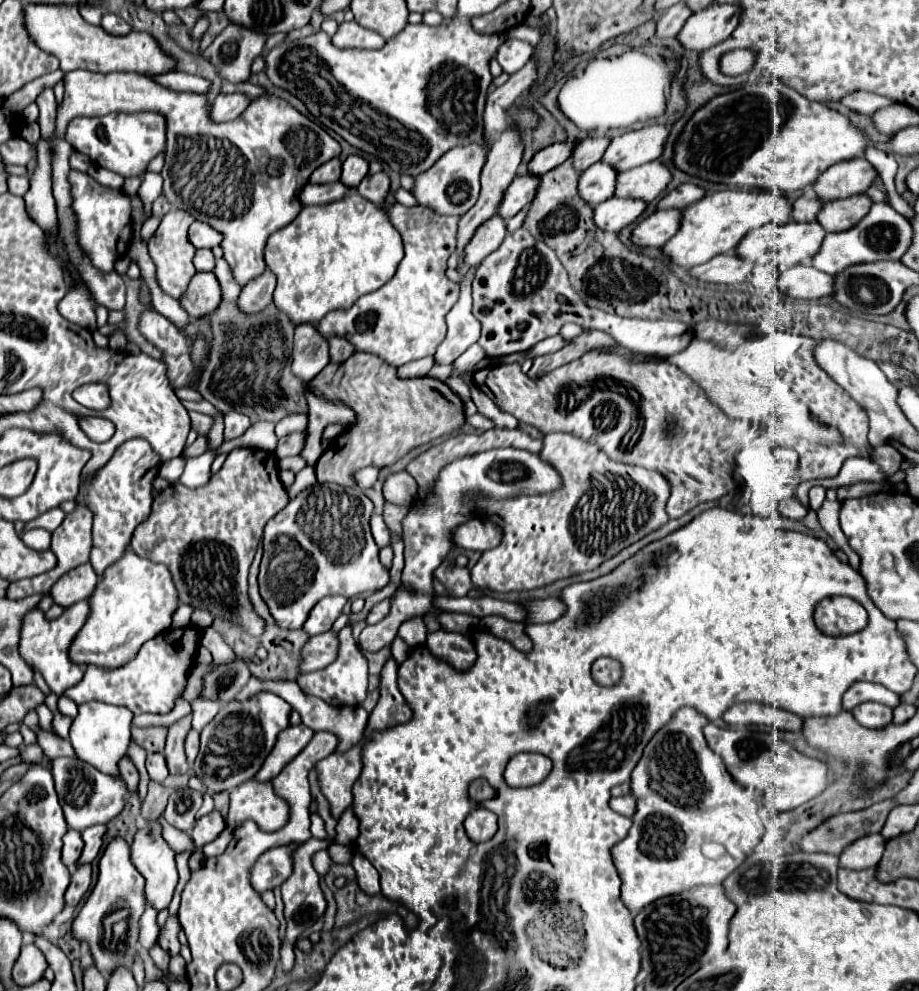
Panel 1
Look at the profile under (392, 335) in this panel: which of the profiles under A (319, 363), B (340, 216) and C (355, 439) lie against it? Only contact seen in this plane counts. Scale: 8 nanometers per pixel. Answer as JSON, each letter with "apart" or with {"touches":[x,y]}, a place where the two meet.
{"A":{"touches":[320,332]},"B":{"touches":[388,280]},"C":{"touches":[378,357]}}

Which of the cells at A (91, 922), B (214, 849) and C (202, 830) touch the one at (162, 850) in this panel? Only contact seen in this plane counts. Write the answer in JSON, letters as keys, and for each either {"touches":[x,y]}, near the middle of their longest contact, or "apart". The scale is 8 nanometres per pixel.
{"A":{"touches":[138,873]},"B":"apart","C":"apart"}

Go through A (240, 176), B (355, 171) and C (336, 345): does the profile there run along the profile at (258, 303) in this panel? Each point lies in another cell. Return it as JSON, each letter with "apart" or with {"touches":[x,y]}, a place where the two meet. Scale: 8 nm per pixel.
{"A":{"touches":[252,278]},"B":"apart","C":"apart"}

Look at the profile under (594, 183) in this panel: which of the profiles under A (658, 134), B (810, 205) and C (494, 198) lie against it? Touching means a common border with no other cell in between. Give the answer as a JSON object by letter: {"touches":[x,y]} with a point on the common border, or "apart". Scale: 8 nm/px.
{"A":{"touches":[610,165]},"B":"apart","C":"apart"}

